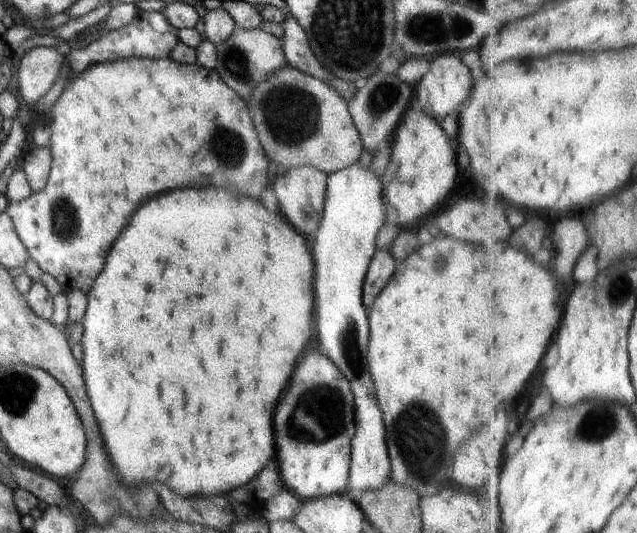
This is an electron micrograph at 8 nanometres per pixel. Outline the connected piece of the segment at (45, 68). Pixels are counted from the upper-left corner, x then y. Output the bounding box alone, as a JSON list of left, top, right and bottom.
[18,47,65,104]

